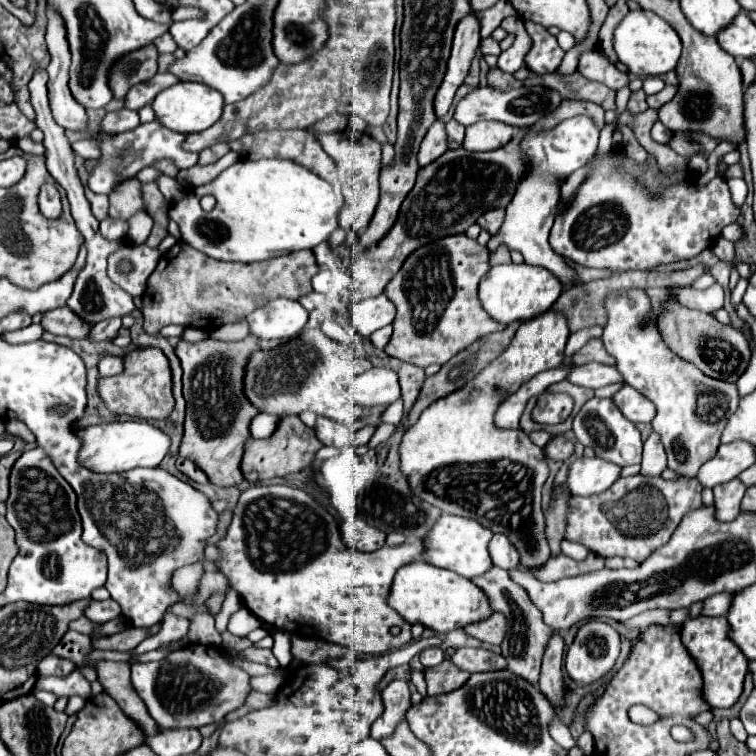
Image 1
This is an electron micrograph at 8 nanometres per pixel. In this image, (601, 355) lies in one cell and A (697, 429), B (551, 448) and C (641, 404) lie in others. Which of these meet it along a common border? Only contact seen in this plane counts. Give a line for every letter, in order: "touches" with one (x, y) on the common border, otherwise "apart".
A: touches (607, 351)
B: apart
C: apart

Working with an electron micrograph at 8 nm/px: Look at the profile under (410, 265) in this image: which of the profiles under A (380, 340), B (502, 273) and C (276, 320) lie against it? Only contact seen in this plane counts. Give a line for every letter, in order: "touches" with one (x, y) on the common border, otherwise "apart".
A: touches (390, 336)
B: touches (481, 301)
C: apart

